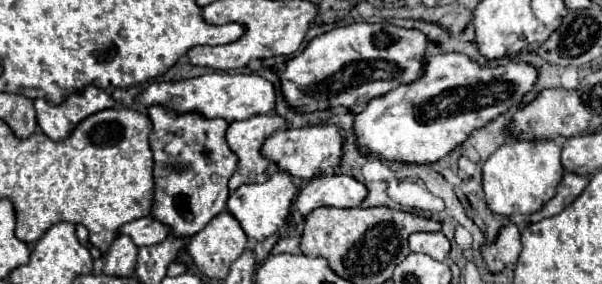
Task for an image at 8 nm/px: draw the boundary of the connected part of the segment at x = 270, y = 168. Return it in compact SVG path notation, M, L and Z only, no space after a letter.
M255 115L245 121L233 121L227 127L225 139L229 149L237 155L237 171L229 179L229 189L235 191L243 183L251 183L249 173L255 167L257 173L257 183L267 181L273 173L277 173L277 165L271 163L261 155L261 145L263 141L275 131L275 129L285 129L285 119L279 115Z

